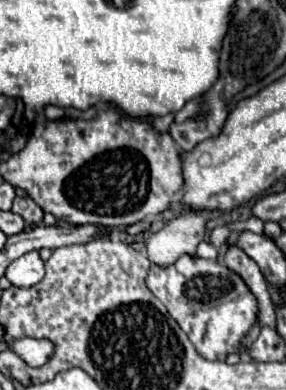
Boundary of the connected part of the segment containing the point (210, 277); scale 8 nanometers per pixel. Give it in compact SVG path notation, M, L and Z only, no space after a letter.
M182 255L168 267L152 265L148 271L148 289L164 303L204 359L224 361L230 353L248 351L242 339L258 323L258 301L244 279L220 261Z

